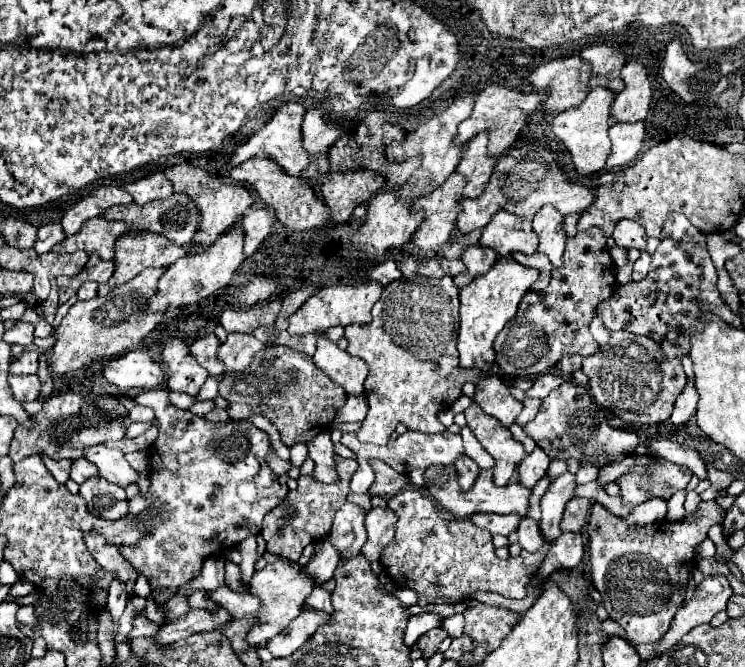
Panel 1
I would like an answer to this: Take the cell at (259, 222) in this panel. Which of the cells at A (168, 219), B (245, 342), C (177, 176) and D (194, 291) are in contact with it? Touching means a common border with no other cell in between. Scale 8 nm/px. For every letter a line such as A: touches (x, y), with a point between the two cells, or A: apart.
A: apart
B: apart
C: touches (245, 213)
D: touches (243, 237)

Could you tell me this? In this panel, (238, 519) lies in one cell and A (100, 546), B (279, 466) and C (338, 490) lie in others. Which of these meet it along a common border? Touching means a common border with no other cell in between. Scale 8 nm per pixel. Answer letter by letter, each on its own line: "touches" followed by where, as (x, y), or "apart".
A: touches (128, 560)
B: touches (268, 464)
C: touches (272, 509)

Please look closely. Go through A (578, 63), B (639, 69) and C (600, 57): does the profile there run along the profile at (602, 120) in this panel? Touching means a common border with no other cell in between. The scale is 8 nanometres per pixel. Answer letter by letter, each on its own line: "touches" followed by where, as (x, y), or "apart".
A: touches (575, 105)
B: touches (611, 107)
C: touches (605, 87)

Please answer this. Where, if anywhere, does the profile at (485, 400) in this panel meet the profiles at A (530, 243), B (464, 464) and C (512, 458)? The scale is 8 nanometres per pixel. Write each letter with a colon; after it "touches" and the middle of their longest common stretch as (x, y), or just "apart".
A: apart
B: apart
C: touches (490, 415)

